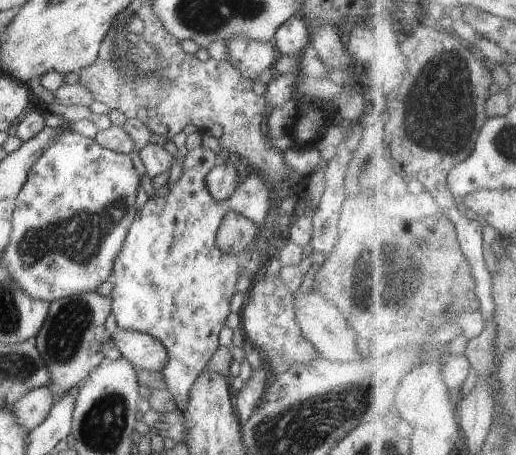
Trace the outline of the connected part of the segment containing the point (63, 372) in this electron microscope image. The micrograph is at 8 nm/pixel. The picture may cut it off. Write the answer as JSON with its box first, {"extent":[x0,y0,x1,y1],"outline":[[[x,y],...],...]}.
{"extent":[35,291,112,404],"outline":[[[97,291],[71,295],[50,303],[49,312],[37,333],[35,343],[51,378],[46,387],[53,394],[53,404],[57,404],[67,392],[77,388],[106,359],[101,352],[101,344],[112,339],[112,334],[105,329],[105,320],[112,312],[111,305],[112,298]]]}

